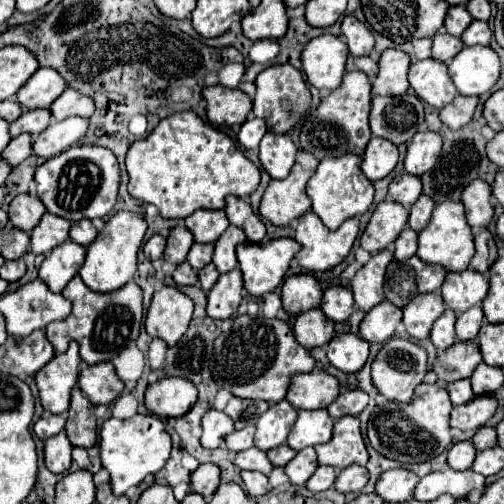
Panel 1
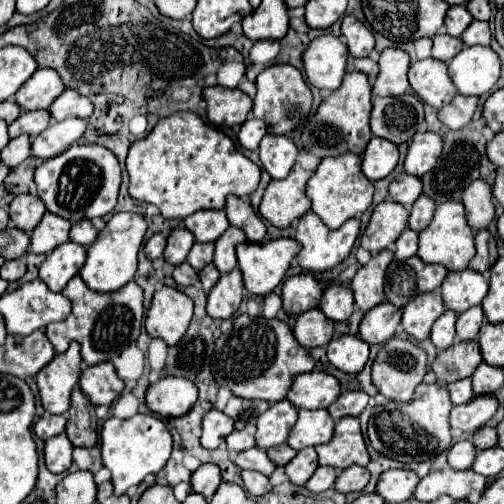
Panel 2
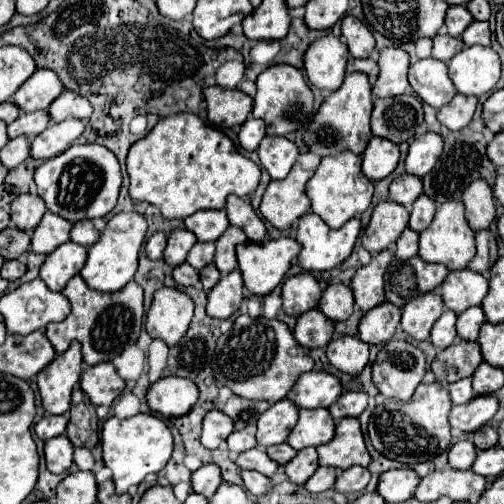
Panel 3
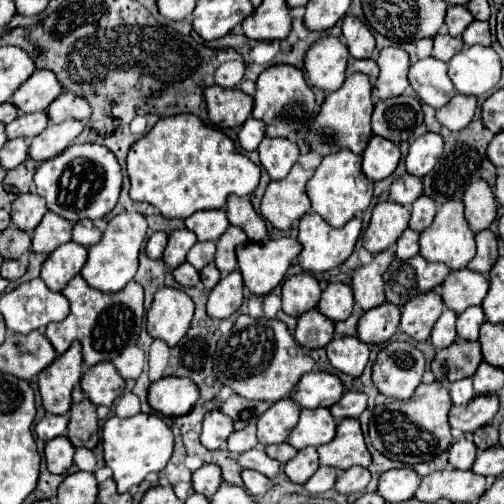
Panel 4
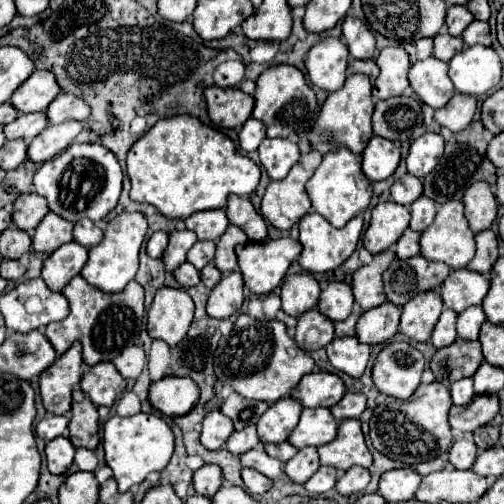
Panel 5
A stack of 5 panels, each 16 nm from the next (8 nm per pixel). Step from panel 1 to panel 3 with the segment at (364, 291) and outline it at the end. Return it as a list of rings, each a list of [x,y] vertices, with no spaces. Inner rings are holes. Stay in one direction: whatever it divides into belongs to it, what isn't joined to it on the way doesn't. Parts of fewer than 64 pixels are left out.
[[[384,250],[380,254],[376,254],[372,258],[370,264],[360,266],[352,278],[352,292],[354,292],[354,300],[356,304],[368,312],[370,308],[382,304],[384,298],[384,272],[388,268],[388,264],[392,262],[394,254],[392,250]]]

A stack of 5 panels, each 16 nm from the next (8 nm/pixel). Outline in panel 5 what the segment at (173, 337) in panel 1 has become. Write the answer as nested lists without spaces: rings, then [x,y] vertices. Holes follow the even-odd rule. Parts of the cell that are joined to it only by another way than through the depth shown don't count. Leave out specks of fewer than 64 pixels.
[[[162,286],[148,310],[148,334],[176,346],[188,332],[194,316],[194,302],[188,292]]]

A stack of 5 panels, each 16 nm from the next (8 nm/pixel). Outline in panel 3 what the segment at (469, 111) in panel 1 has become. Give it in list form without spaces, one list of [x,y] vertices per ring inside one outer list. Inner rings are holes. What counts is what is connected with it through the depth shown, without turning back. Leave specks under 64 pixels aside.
[[[456,94],[448,106],[442,106],[436,112],[436,118],[440,124],[444,124],[448,130],[462,130],[464,126],[468,126],[468,122],[474,116],[478,98],[476,96],[464,96],[464,94]]]

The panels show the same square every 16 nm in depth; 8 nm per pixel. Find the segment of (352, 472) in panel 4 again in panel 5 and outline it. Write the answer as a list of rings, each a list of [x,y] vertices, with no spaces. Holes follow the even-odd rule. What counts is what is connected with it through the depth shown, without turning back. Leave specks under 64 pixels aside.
[[[350,468],[348,472],[344,472],[336,484],[336,490],[342,496],[350,496],[350,494],[358,494],[362,492],[370,482],[370,472],[364,468]]]

